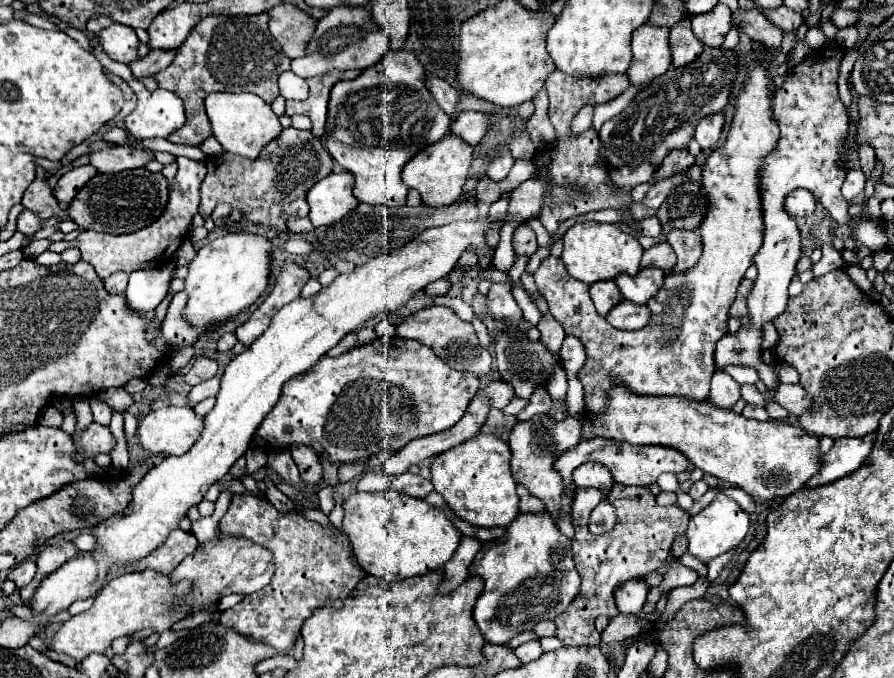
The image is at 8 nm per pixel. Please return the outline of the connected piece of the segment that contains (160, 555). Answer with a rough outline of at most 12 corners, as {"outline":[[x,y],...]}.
{"outline":[[175,529],[137,563],[113,565],[107,581],[153,569],[169,575],[197,549],[193,533]]}

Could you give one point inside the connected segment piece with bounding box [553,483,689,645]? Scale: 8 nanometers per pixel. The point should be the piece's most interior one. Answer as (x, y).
(640, 542)

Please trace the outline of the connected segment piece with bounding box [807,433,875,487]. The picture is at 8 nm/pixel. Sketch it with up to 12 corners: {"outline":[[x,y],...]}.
{"outline":[[867,437],[835,439],[821,471],[807,481],[819,487],[863,465],[875,445]]}

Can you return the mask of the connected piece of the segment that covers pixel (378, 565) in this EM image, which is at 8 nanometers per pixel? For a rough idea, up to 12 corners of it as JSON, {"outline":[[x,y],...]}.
{"outline":[[353,493],[343,531],[369,575],[443,569],[461,541],[441,507]]}

